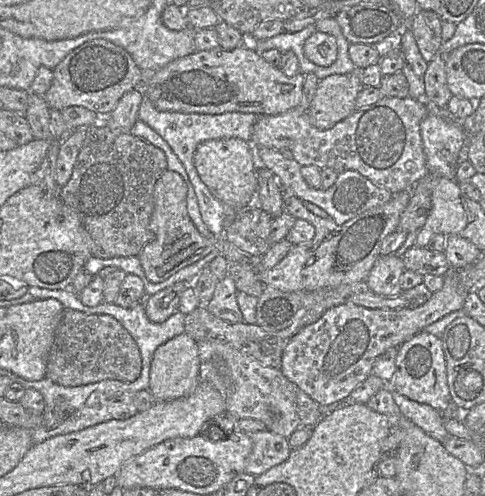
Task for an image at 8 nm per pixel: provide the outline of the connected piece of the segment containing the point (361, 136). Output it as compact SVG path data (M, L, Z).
M385 96L375 104L356 109L332 128L320 130L310 123L307 113L289 110L277 115L260 115L252 128L250 143L254 147L289 151L292 158L301 166L315 165L320 169L329 167L337 173L355 170L375 185L397 193L411 190L429 173L420 134L420 123L427 114L428 105L424 100Z

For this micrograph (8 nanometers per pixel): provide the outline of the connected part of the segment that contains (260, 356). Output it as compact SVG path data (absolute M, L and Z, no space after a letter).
M199 306L185 316L184 329L185 333L196 342L205 340L220 340L230 344L252 358L255 358L264 366L280 369L283 352L291 338L305 326L316 322L323 314L322 312L305 314L307 311L309 310L299 310L295 314L291 325L286 329L272 331L267 330L257 324L247 324L245 322L230 323L210 313L205 306Z

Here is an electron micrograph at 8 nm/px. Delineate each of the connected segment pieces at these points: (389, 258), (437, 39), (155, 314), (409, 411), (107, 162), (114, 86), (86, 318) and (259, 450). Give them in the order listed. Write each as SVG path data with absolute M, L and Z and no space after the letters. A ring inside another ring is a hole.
M394 253L381 255L370 270L366 282L376 294L397 296L402 294L400 277L405 271L402 257Z
M419 9L409 23L419 51L426 62L431 62L443 43L442 20L432 11Z
M179 282L148 297L144 308L148 319L162 323L178 310L180 296L188 283Z
M395 390L392 391L392 396L404 417L443 445L449 434L443 425L443 417L439 411L427 404L412 401Z
M91 125L85 128L85 138L78 154L76 163L69 181L59 188L59 197L65 204L70 206L78 215L80 222L90 238L91 255L97 258L107 259L116 257L138 256L143 246L152 239L149 228L150 218L154 207L153 191L157 179L167 169L167 159L165 153L142 138L131 133L113 133L106 125Z
M104 39L90 40L78 46L52 71L52 83L42 97L50 109L60 111L81 106L97 115L108 115L126 92L138 88L142 83L142 70L131 55L121 46Z
M64 308L46 365L46 378L64 387L102 380L135 381L142 370L140 350L128 331L112 316Z
M268 430L249 434L253 448L249 455L245 472L259 476L288 459L291 454L288 439Z

